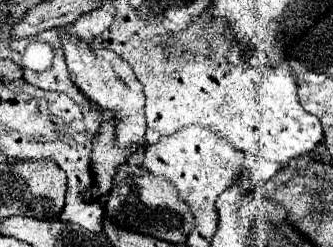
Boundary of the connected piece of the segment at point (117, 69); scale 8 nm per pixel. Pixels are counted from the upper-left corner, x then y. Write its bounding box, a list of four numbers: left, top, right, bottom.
[61,30,147,148]

